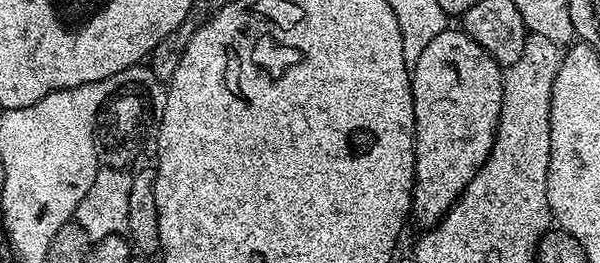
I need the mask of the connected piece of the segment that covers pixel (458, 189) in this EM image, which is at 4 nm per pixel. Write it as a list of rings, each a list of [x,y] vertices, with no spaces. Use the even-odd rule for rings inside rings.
[[[447,29],[443,33],[439,33],[439,37],[435,37],[435,41],[431,41],[431,45],[427,45],[427,49],[423,49],[419,61],[412,64],[411,82],[413,84],[413,108],[415,109],[415,137],[413,138],[415,173],[413,174],[413,209],[411,219],[414,224],[417,222],[421,229],[428,229],[435,226],[453,208],[457,198],[467,189],[471,177],[475,177],[475,173],[479,173],[479,169],[485,164],[487,157],[491,153],[493,138],[497,136],[497,122],[501,116],[503,69],[470,35],[465,34],[464,30],[457,29],[457,31],[453,31],[453,29]]]

